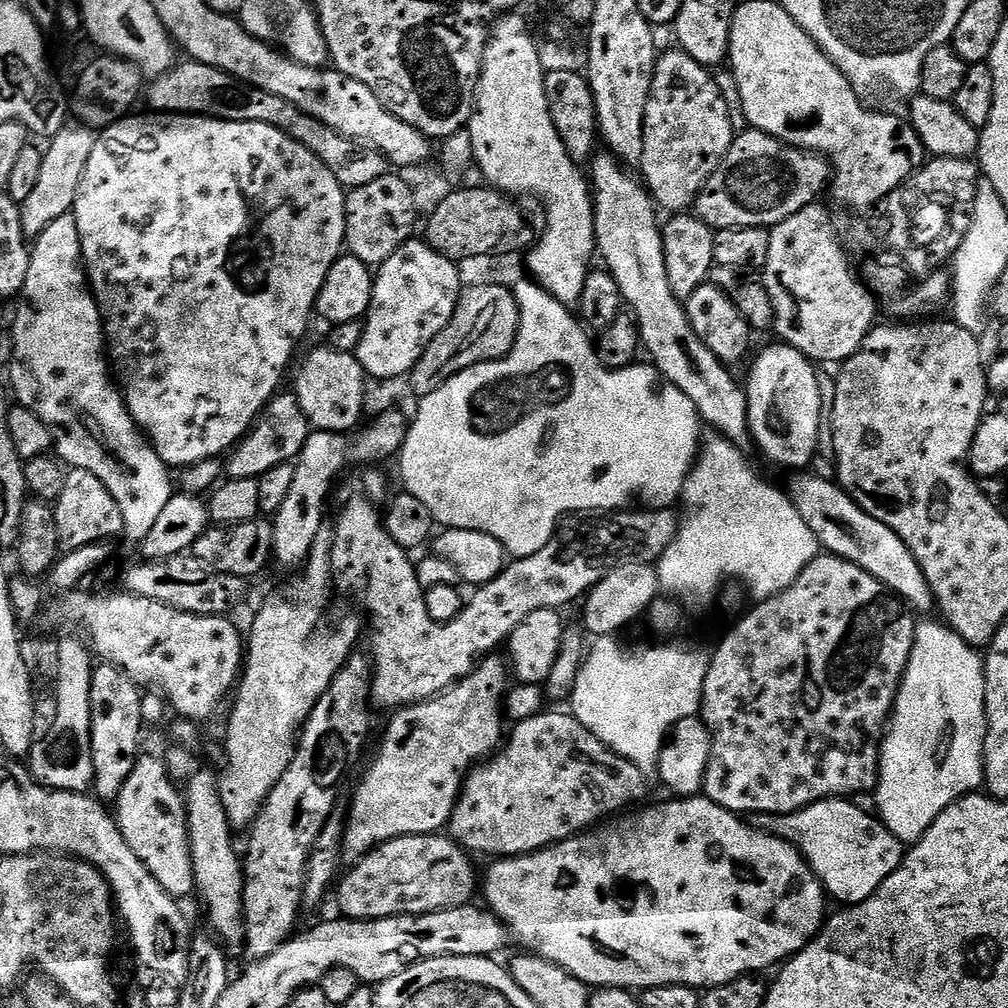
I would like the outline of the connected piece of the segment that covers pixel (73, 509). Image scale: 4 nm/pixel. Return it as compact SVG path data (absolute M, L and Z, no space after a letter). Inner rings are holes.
M74 468L65 475L62 494L54 501L54 511L60 546L64 550L90 546L99 540L112 540L124 530L122 510L118 510L118 502L110 498L110 490L106 490L106 486L102 486L102 482L94 478L90 470Z

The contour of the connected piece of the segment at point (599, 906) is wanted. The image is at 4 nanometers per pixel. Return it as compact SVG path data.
M703 794L672 798L669 804L656 804L653 808L643 808L636 810L641 812L633 811L631 814L609 819L583 834L573 836L570 840L563 840L551 848L544 848L541 852L530 852L526 856L509 856L489 863L492 865L488 868L488 877L485 880L483 877L482 880L482 896L484 892L485 898L488 899L487 907L508 929L511 939L517 940L524 947L521 949L525 953L541 956L551 964L562 966L567 972L574 974L574 978L596 990L602 988L643 990L671 984L707 990L734 982L739 976L764 974L760 972L766 971L767 968L775 969L797 956L811 940L815 940L826 923L825 888L799 849L790 842L752 828L747 819L718 806Z

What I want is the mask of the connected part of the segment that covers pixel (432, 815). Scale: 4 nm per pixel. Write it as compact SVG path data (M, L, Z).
M503 655L486 656L464 680L459 680L433 700L409 704L393 715L396 717L389 722L372 765L365 770L364 777L352 796L352 809L346 815L344 826L342 856L345 861L360 860L379 844L385 844L399 836L431 836L449 827L465 780L477 765L487 761L501 747L500 735L503 734L504 722L506 723L502 705L510 691L508 676L510 680L510 664Z

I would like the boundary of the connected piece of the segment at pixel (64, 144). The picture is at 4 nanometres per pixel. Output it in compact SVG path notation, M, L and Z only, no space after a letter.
M79 122L65 126L57 136L47 141L48 148L43 149L42 170L38 173L38 183L30 198L20 205L20 218L25 237L35 238L54 222L54 218L69 215L76 207L78 186L82 182L82 174L86 174L86 162L90 162L90 154L96 145L97 133L84 127Z

